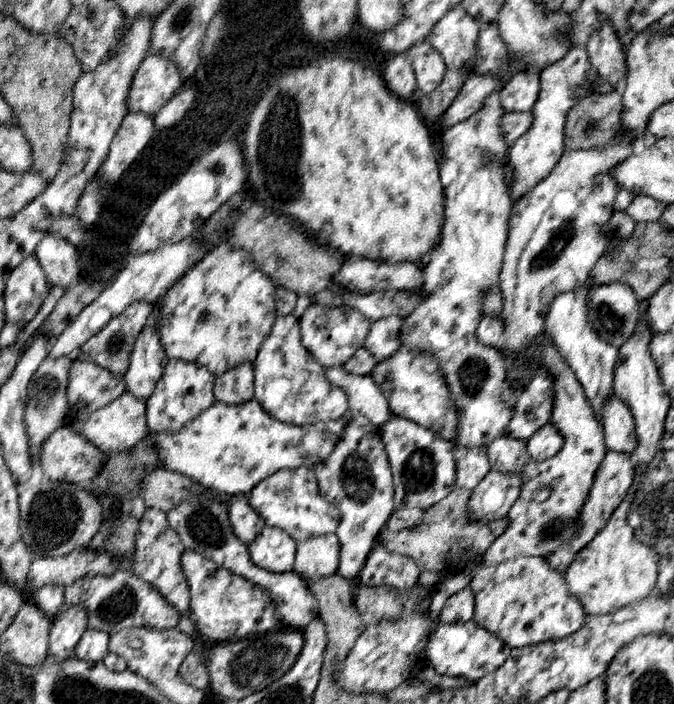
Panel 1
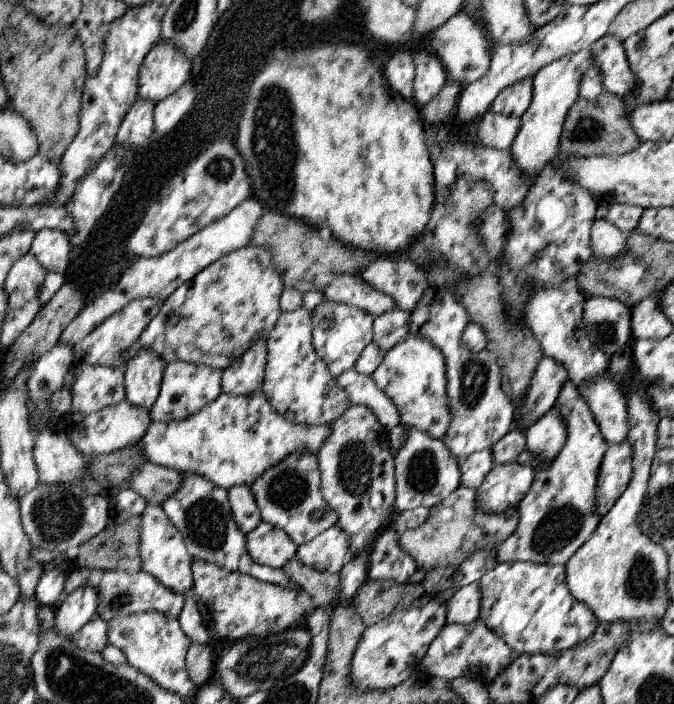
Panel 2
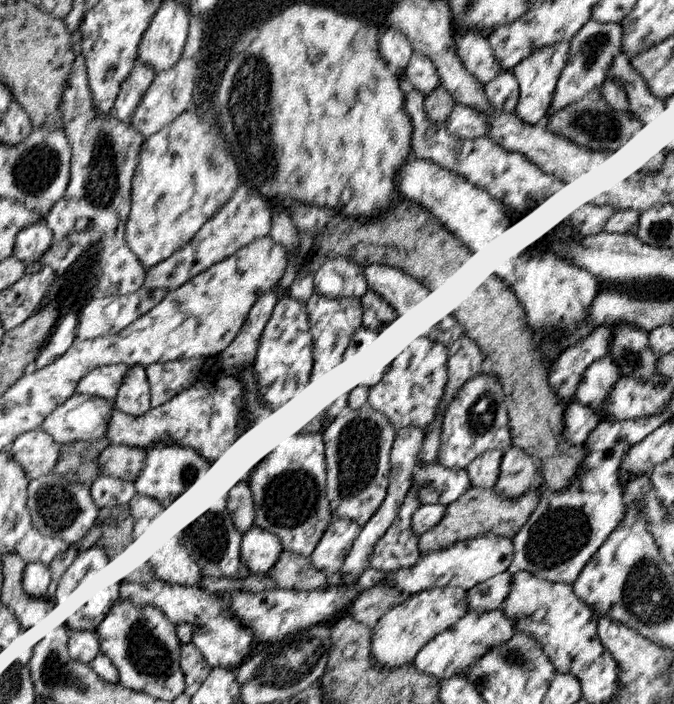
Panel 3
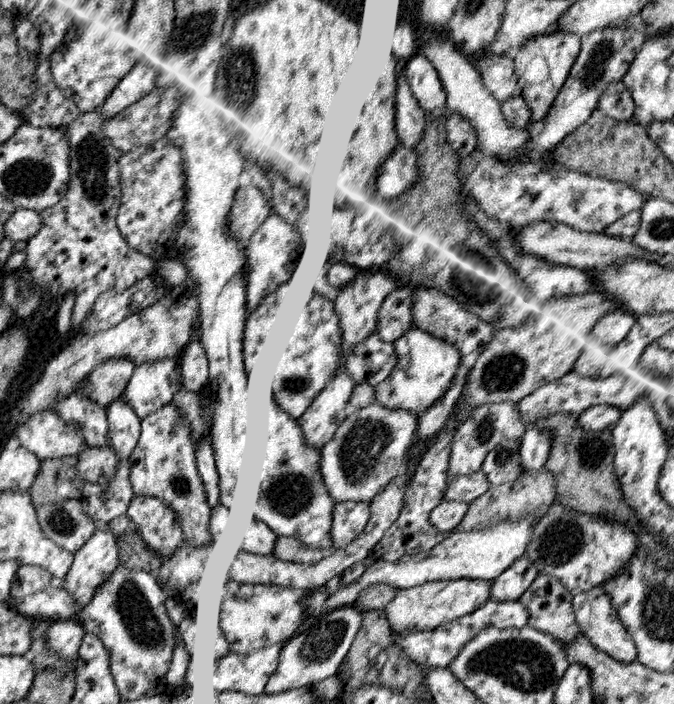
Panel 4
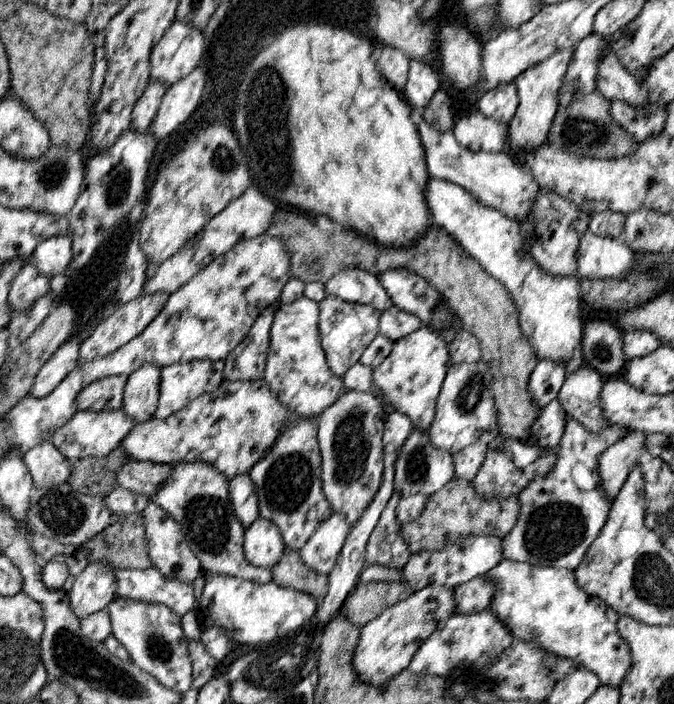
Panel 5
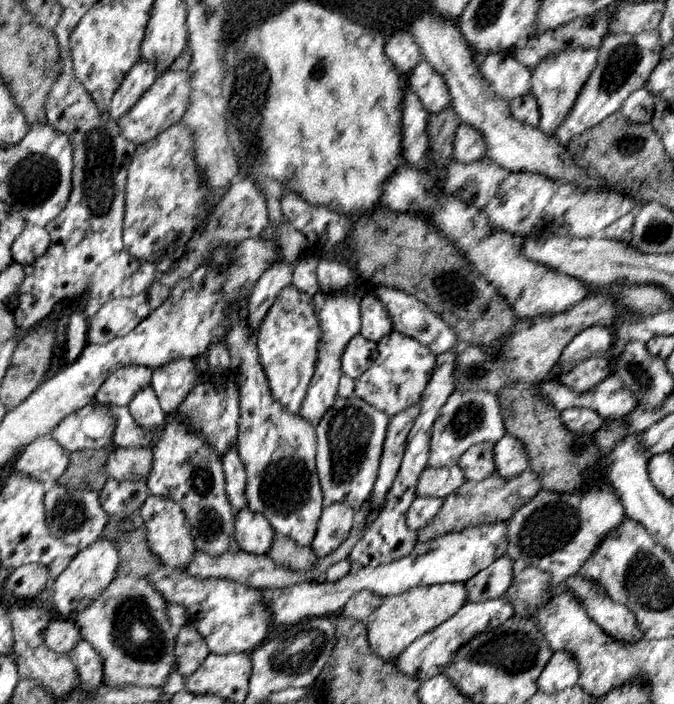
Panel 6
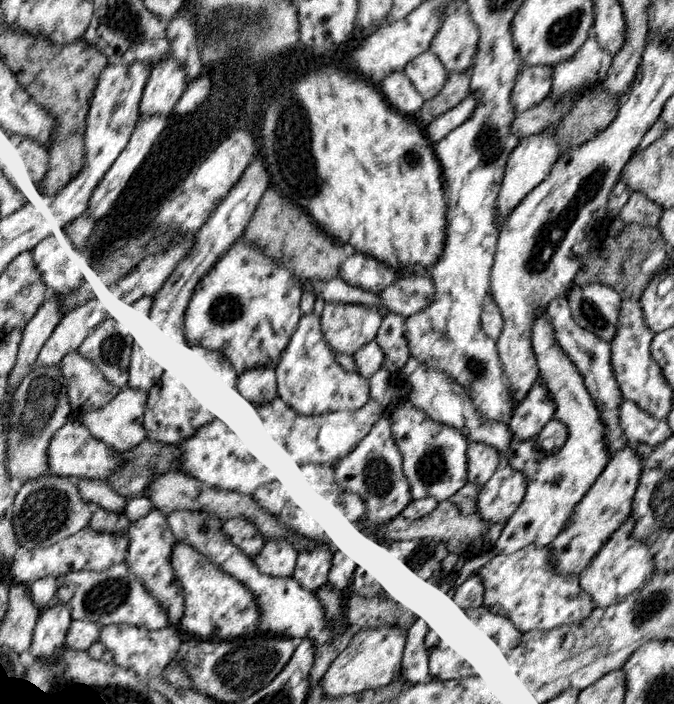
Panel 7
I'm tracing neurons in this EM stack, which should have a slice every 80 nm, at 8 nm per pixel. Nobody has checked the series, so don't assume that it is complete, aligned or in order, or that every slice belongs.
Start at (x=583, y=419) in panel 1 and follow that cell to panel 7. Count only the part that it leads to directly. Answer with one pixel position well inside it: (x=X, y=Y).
(x=556, y=483)

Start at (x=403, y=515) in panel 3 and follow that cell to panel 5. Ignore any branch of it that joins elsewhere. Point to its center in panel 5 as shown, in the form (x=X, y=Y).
(x=387, y=545)

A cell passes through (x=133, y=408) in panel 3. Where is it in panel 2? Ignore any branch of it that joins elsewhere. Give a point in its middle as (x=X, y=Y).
(x=144, y=376)

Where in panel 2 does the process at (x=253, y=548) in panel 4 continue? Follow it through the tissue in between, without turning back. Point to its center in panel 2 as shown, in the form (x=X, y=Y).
(x=270, y=546)

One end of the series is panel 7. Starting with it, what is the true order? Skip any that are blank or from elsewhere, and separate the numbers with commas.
7, 1, 2, 5, 3, 6, 4

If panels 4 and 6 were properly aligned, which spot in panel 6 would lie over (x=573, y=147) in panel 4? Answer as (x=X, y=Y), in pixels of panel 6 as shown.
(x=579, y=153)

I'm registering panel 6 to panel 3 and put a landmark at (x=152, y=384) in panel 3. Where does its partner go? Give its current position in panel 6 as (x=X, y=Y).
(x=164, y=387)

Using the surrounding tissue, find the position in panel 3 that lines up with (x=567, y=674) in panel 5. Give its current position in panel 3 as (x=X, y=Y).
(x=555, y=681)

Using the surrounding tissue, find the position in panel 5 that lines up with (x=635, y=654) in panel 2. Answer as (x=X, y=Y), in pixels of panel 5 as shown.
(x=655, y=651)

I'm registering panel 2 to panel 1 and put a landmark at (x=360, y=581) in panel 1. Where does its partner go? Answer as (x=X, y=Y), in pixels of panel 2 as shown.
(x=362, y=581)

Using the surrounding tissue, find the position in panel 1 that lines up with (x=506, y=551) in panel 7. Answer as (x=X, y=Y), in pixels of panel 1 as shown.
(x=492, y=564)

